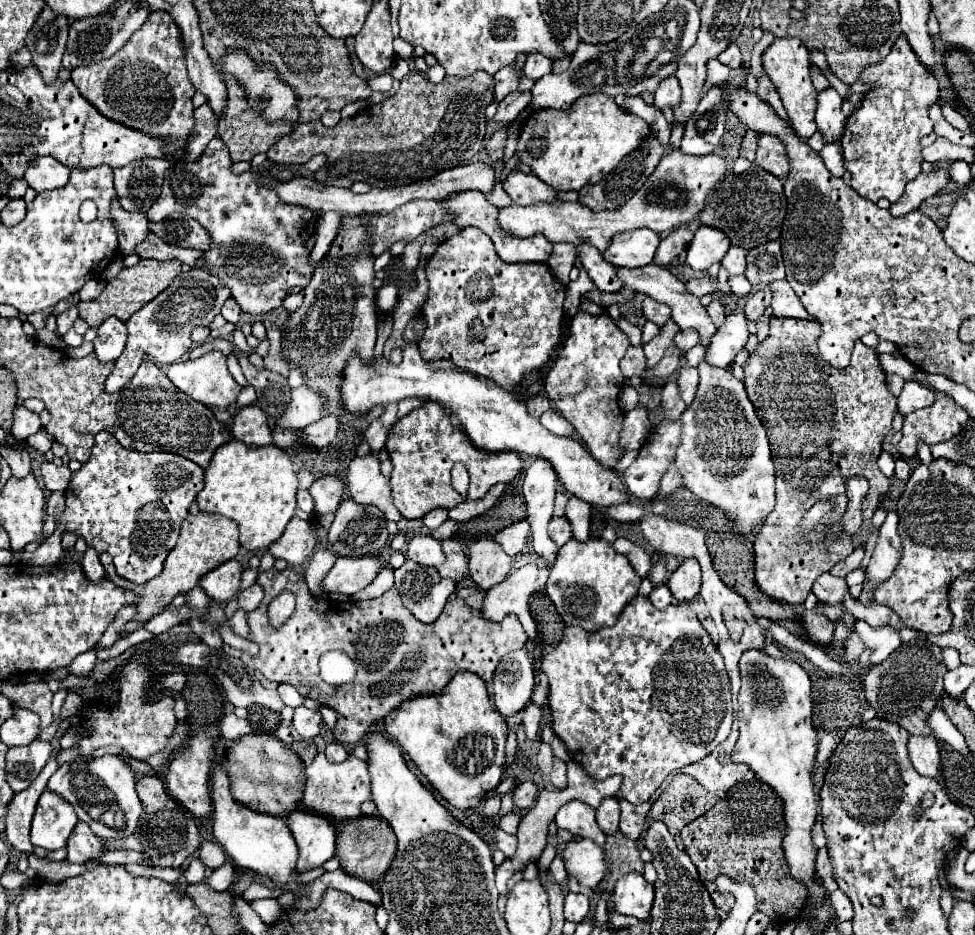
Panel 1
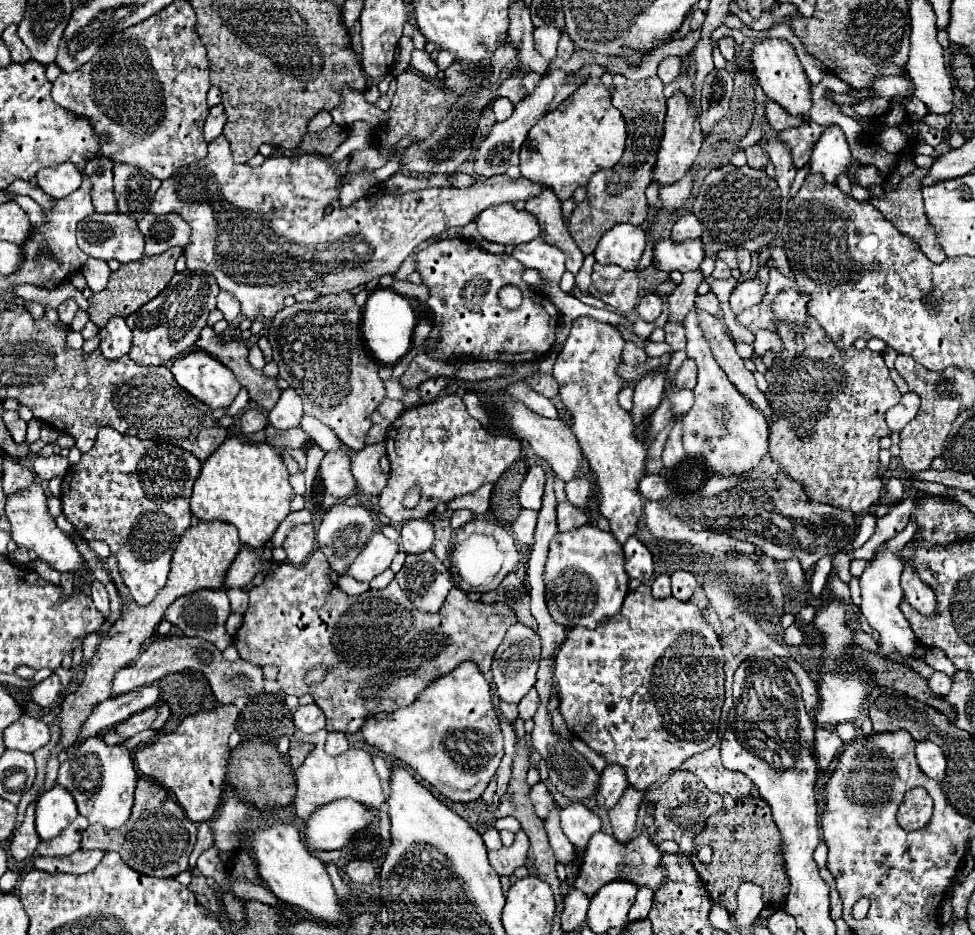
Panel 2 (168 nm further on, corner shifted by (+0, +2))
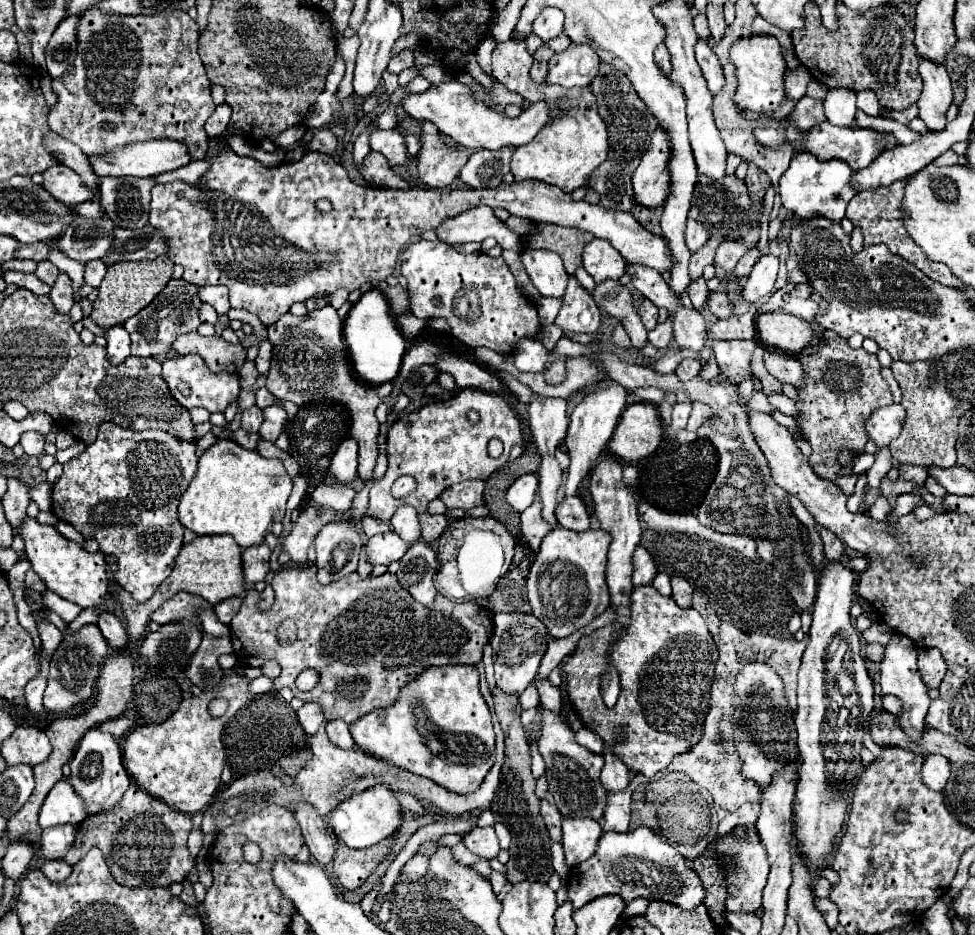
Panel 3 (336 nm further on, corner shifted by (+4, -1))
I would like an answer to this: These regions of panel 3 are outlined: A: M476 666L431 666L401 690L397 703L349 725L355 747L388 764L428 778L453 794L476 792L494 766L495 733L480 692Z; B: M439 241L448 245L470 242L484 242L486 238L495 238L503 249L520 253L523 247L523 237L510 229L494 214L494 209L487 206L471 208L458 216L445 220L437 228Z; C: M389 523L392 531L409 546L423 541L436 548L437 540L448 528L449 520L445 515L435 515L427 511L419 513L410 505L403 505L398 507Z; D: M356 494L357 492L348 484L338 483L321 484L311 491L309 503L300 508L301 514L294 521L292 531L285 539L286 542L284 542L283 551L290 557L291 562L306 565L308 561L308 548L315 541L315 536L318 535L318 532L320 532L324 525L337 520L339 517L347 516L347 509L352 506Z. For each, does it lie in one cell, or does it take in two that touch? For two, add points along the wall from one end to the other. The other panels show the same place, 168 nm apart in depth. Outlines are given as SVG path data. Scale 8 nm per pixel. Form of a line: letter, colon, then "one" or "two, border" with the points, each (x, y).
A: one
B: one
C: two, border (419, 513), (418, 518), (421, 527), (421, 538), (423, 540)
D: two, border (308, 504), (329, 507), (338, 517)

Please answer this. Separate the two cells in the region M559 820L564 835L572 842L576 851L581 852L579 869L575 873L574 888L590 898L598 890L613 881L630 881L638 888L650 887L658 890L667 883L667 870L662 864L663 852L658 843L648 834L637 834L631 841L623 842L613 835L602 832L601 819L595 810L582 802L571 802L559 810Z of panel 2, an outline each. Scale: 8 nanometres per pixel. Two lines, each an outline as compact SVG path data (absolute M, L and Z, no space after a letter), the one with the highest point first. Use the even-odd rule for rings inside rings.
M571 802L560 809L559 820L564 835L578 852L587 849L592 835L601 830L600 817L582 802Z
M597 831L592 835L588 848L581 851L579 869L575 873L574 888L590 898L598 890L613 881L630 881L638 888L650 887L658 890L667 883L667 870L662 864L663 852L658 843L648 834L637 834L631 841L623 842L613 835Z

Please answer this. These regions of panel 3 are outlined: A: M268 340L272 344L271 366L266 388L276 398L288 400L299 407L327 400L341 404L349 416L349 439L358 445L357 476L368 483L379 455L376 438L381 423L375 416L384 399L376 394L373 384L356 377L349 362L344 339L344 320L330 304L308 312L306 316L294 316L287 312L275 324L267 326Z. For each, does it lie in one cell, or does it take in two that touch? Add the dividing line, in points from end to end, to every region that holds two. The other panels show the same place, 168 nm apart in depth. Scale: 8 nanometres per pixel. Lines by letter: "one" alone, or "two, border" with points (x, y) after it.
A: one

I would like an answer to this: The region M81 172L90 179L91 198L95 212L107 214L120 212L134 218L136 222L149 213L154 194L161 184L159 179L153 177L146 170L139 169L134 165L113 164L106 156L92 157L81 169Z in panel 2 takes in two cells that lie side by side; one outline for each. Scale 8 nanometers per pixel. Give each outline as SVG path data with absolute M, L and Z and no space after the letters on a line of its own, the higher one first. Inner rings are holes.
M94 156L81 169L91 183L91 198L95 212L117 212L116 198L113 190L113 163L106 156Z
M113 164L113 190L117 212L139 222L149 213L161 182L151 173L134 165Z

